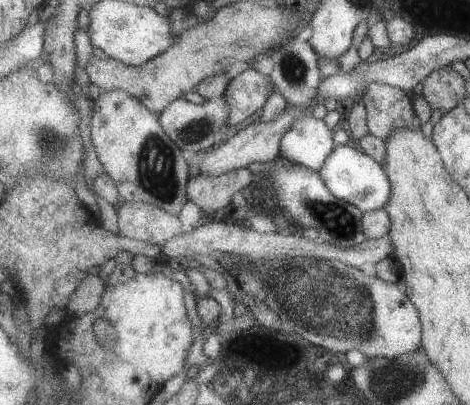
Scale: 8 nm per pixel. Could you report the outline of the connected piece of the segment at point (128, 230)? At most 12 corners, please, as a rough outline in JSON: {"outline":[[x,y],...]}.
{"outline":[[145,202],[118,207],[121,234],[156,247],[191,231]]}

